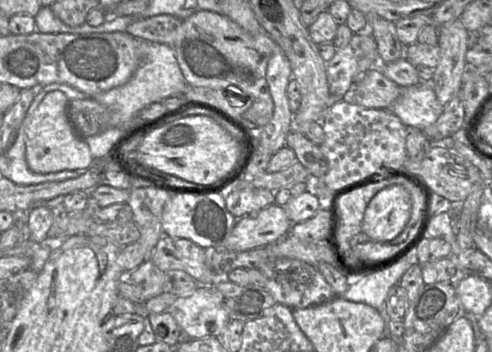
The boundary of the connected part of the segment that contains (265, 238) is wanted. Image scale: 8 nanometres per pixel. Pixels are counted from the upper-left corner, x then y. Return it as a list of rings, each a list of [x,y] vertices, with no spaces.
[[[273,203],[236,219],[221,248],[247,251],[263,247],[285,236],[291,225],[285,207]]]

